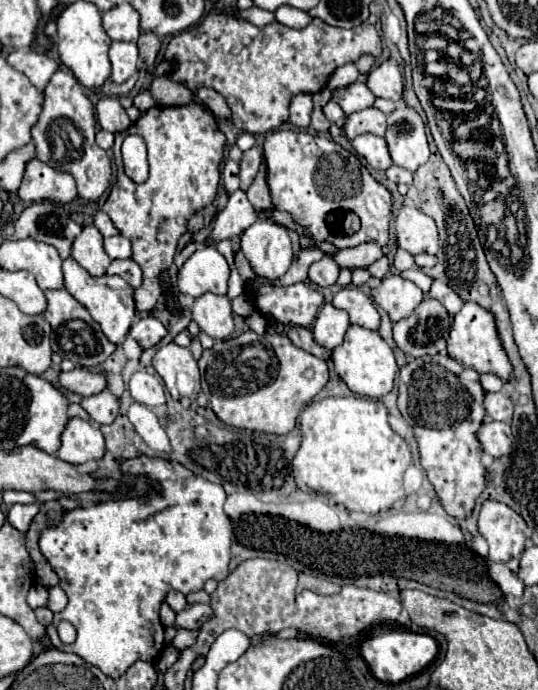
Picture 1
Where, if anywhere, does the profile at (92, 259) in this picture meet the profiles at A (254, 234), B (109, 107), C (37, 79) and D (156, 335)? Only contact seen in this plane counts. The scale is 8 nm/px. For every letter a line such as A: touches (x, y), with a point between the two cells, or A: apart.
A: apart
B: apart
C: apart
D: apart

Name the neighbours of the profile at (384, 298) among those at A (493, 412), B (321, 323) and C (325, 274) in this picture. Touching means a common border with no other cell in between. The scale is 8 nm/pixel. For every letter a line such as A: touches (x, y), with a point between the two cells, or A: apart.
A: apart
B: apart
C: apart

